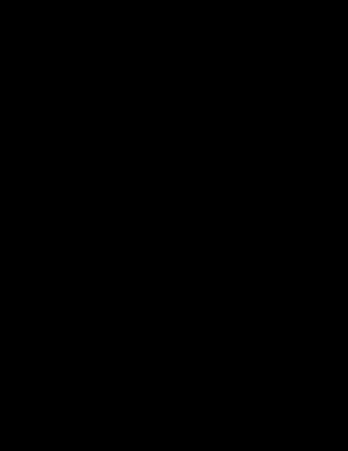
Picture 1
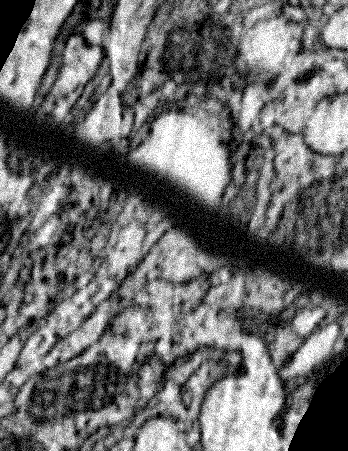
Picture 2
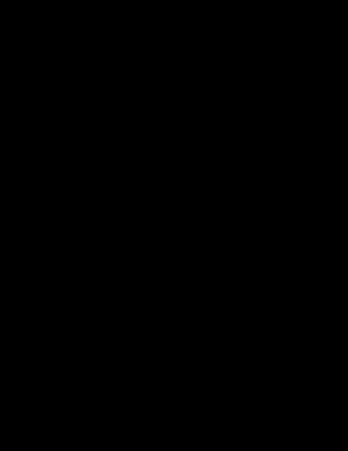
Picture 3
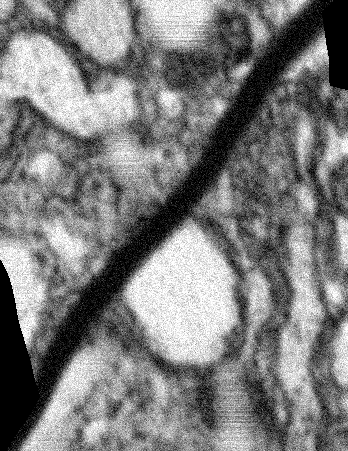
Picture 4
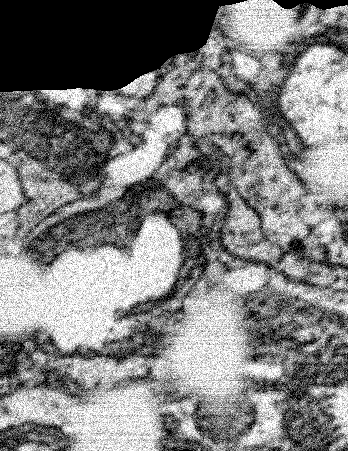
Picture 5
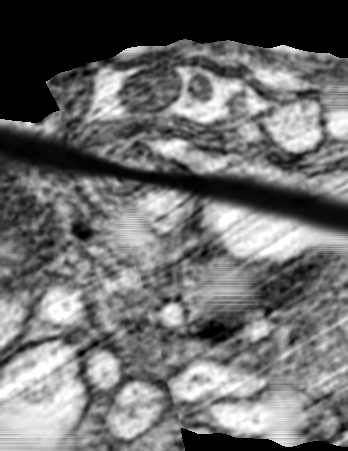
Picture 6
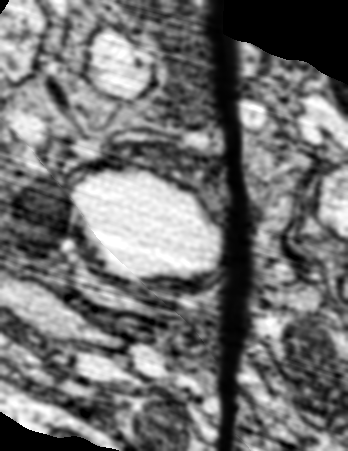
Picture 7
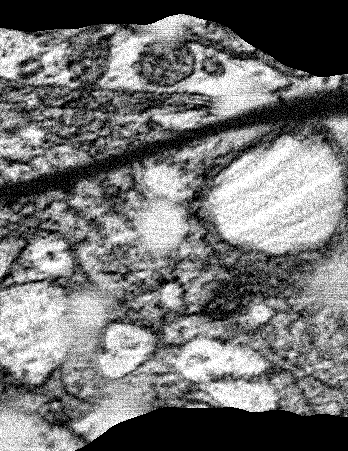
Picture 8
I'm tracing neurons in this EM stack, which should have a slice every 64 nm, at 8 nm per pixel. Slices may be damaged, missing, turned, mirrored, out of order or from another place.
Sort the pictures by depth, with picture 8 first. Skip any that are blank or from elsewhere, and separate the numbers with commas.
8, 6, 4, 5, 2, 7

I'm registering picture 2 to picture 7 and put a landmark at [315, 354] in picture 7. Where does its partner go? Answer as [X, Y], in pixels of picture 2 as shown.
[89, 397]

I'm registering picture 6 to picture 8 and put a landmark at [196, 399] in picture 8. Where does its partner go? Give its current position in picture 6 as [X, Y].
[196, 422]

